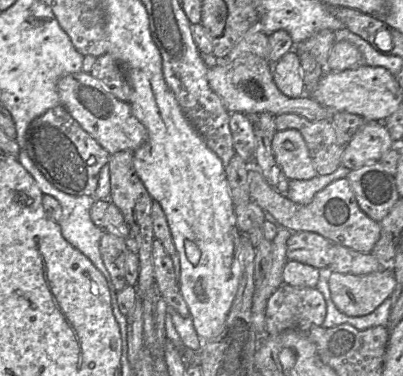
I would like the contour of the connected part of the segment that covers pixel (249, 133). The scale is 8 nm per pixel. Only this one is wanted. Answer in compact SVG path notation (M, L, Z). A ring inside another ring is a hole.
M233 112L229 124L236 154L247 163L254 163L256 138L252 118L242 112Z

